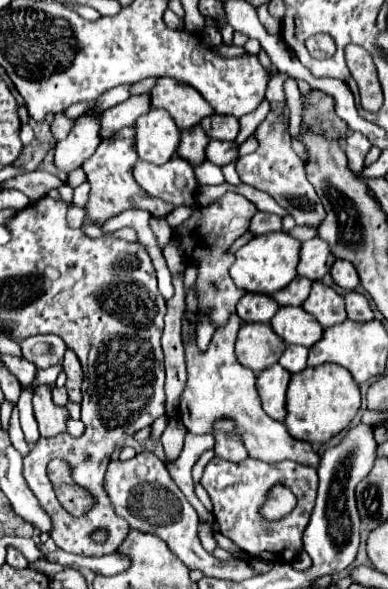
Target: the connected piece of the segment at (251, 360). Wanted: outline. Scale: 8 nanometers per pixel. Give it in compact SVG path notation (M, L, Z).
M243 323L235 343L237 361L259 373L279 361L279 355L285 351L285 343L275 335L275 331L265 323Z

